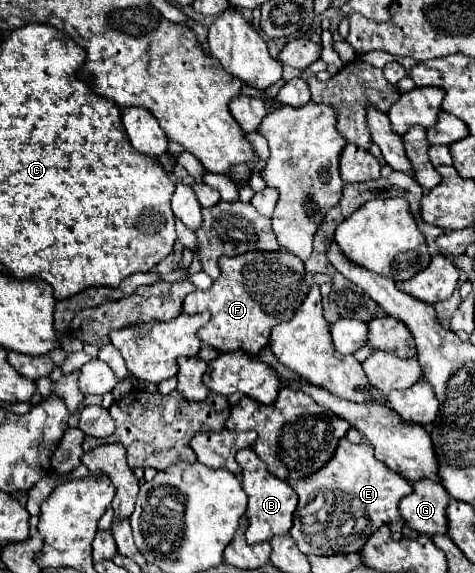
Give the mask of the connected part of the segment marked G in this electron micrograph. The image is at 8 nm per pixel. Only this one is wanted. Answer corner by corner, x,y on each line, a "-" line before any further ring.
418,479
412,485
412,493
400,501
402,519
418,533
446,535
446,507
448,491
430,479

